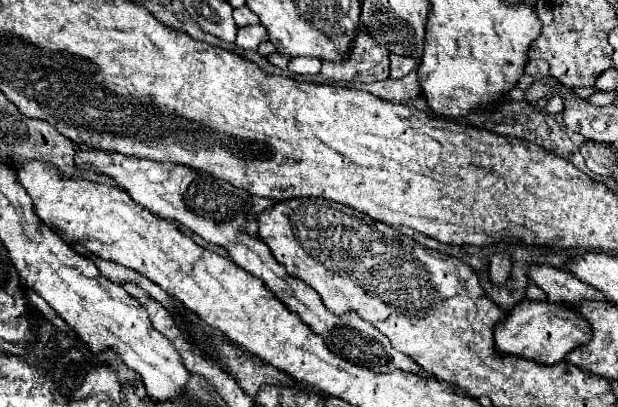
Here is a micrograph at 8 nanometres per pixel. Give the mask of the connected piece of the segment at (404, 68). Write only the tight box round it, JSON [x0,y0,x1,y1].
[390,53,418,79]

